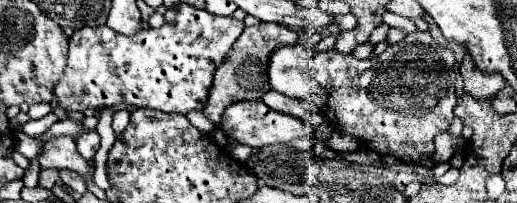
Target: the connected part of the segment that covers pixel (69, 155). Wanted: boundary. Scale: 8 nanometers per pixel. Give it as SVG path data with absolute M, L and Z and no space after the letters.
M61 136L61 138L53 138L43 146L43 152L37 156L39 166L41 168L69 168L73 172L77 172L83 180L91 180L93 178L93 164L83 160L83 156L77 152L75 140L69 136Z

